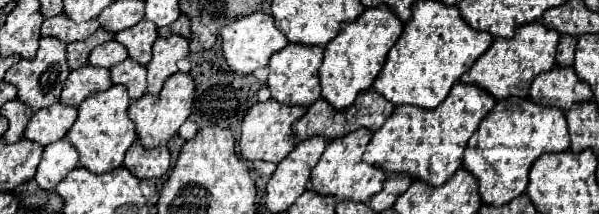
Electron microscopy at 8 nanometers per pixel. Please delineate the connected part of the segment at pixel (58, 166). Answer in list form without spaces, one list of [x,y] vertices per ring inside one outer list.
[[[67,139],[49,143],[43,149],[43,159],[37,167],[35,181],[39,183],[41,189],[55,189],[55,185],[65,177],[65,173],[75,169],[77,163],[79,153]]]

